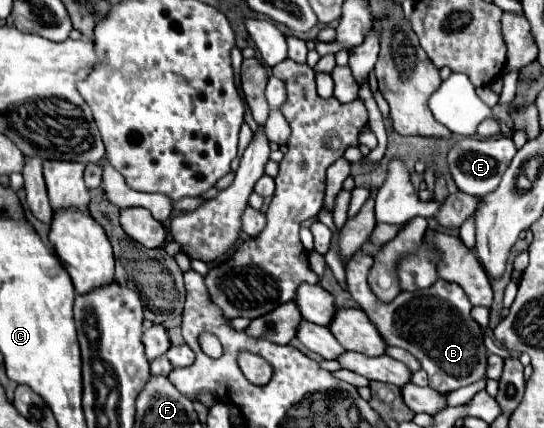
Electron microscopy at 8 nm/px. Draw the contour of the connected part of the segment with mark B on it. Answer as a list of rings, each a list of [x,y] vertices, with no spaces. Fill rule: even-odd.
[[[355,252],[347,264],[347,290],[361,310],[375,322],[377,330],[389,346],[411,352],[429,376],[429,388],[447,394],[461,386],[469,386],[487,376],[487,348],[483,344],[481,326],[469,316],[471,302],[463,288],[455,282],[437,280],[427,290],[399,292],[393,302],[381,302],[371,290],[367,276],[373,258]]]

